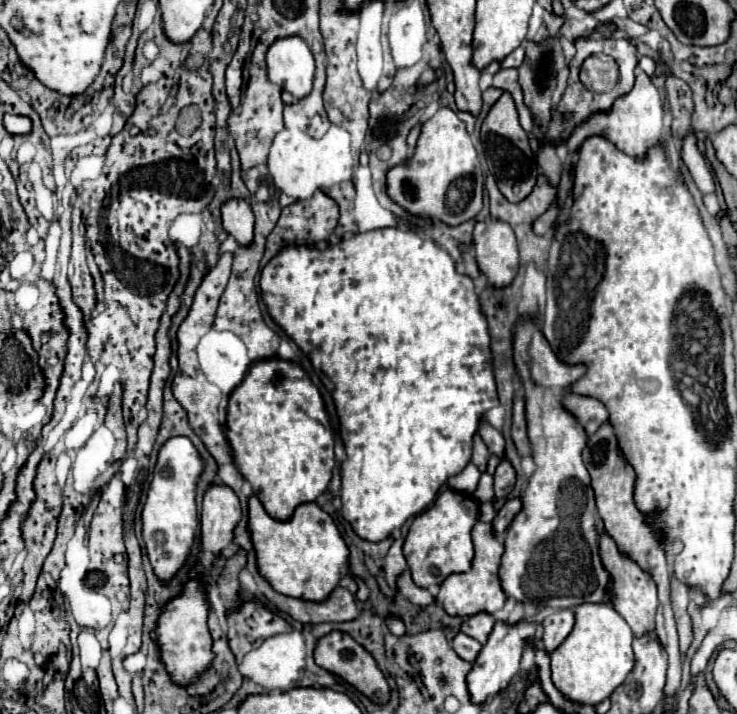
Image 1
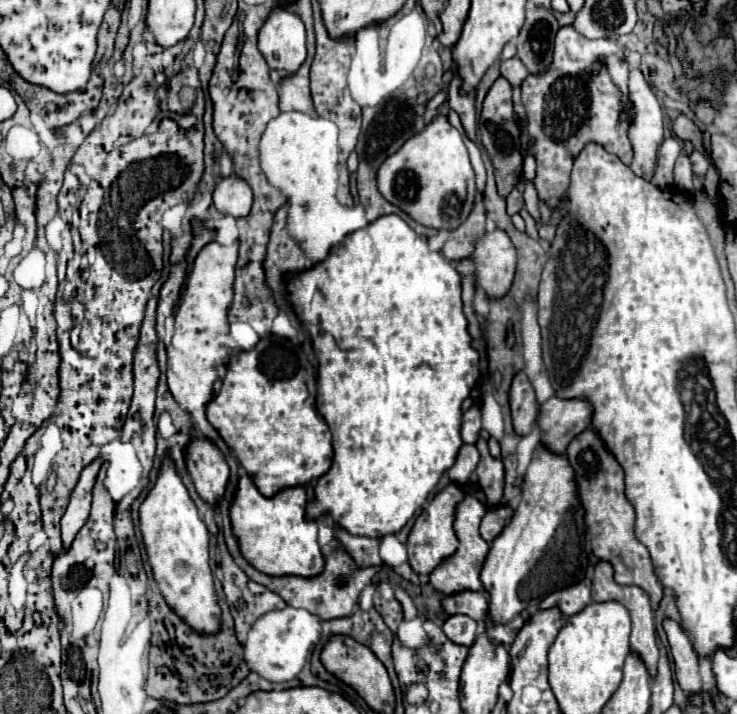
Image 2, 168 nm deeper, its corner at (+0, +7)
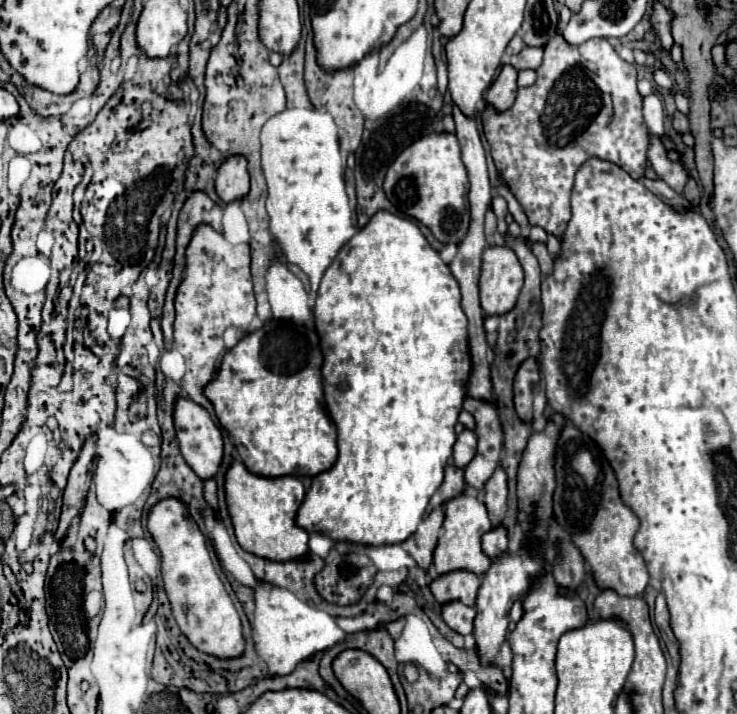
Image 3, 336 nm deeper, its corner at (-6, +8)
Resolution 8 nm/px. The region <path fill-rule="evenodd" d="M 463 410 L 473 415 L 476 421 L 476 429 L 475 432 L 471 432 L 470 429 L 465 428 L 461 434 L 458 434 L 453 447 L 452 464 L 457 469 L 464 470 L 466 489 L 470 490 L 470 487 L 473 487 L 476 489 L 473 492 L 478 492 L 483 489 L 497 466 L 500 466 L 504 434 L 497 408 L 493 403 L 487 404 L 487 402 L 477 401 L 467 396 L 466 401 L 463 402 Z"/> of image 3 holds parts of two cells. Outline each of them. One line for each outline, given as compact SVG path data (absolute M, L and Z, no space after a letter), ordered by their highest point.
M467 396L463 402L463 410L475 418L474 434L478 439L477 455L464 469L464 484L467 490L473 487L476 489L473 492L478 492L483 489L497 466L500 466L504 434L497 408L493 403L487 404Z
M470 429L465 430L458 434L455 446L453 447L452 464L457 469L465 469L473 457L477 455L478 439L474 432Z

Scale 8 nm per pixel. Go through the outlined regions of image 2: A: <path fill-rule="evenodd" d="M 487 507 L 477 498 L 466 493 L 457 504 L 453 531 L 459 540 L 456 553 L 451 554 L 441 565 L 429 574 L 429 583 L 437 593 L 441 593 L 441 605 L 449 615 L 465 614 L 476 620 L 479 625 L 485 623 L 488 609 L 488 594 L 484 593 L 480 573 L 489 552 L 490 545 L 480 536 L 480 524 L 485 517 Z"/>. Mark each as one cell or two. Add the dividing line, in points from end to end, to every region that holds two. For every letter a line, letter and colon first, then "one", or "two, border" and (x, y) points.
A: two, border (483, 591), (463, 589), (447, 596), (445, 594), (442, 595)

